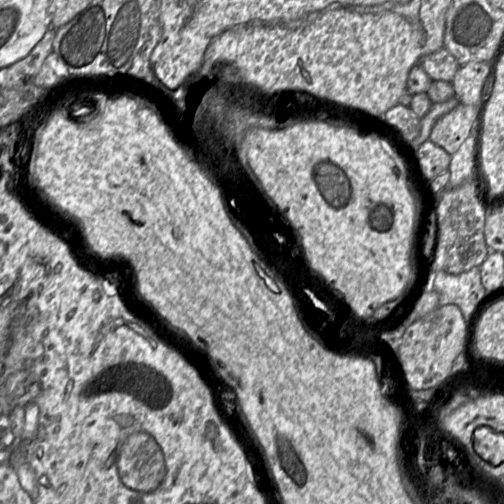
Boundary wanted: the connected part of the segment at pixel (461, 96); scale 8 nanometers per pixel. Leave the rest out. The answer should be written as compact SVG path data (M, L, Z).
M472 61L460 66L451 82L459 103L475 105L479 110L485 104L482 87L487 77L492 77L488 62Z

